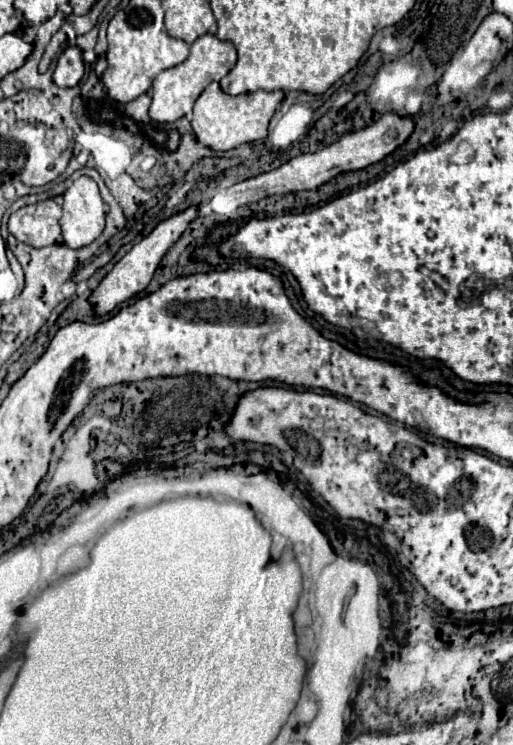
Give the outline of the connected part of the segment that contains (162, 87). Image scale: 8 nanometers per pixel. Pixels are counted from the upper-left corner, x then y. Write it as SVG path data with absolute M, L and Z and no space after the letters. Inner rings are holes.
M212 34L200 36L192 46L190 46L190 56L174 66L164 70L162 74L156 76L150 96L152 96L152 106L150 106L150 118L156 122L176 122L182 116L192 114L192 106L200 92L214 80L224 78L230 72L230 58L232 66L236 64L236 48L230 42L222 42Z

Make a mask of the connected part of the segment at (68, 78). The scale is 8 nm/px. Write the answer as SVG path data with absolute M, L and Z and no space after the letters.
M70 46L60 54L54 74L52 74L52 80L60 88L72 88L80 82L82 74L84 74L82 50L78 46Z

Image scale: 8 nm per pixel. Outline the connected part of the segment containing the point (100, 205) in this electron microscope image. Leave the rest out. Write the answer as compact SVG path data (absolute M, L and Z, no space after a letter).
M80 176L62 196L62 236L70 248L94 242L104 230L104 200L90 176Z

